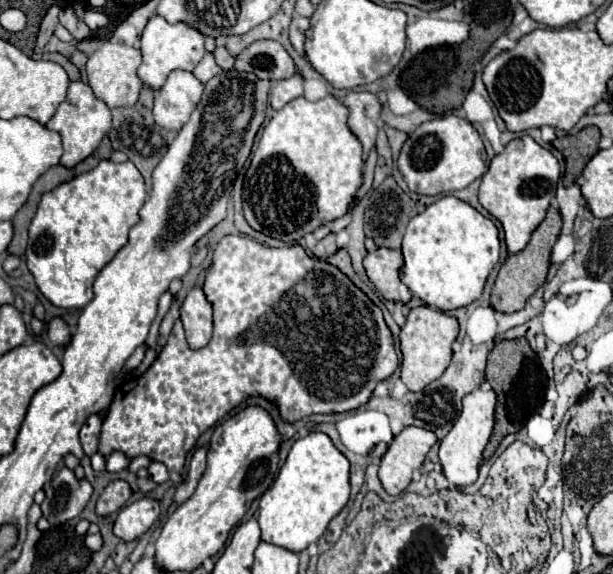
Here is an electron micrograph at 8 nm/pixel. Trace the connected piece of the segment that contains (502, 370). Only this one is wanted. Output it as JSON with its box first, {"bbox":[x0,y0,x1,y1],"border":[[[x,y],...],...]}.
{"bbox":[484,338,542,458],"border":[[[518,338],[518,340],[498,342],[492,348],[490,356],[488,356],[486,380],[490,382],[492,390],[498,396],[498,402],[496,402],[496,428],[492,432],[492,440],[488,442],[488,446],[484,450],[484,458],[490,458],[496,452],[500,440],[504,436],[508,436],[508,434],[518,432],[528,422],[528,418],[534,416],[542,406],[542,384],[540,384],[542,368],[540,368],[538,356],[528,346],[528,340]]]}

